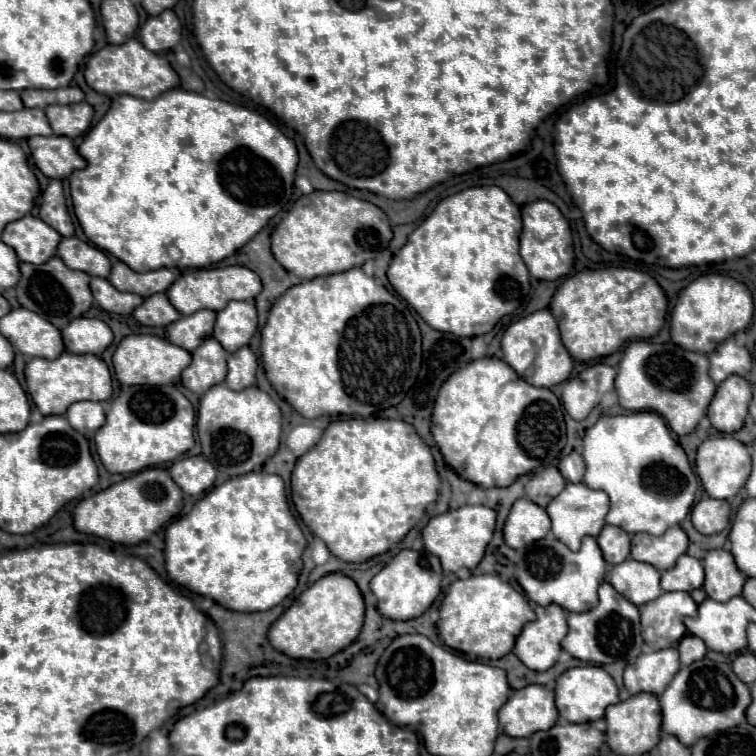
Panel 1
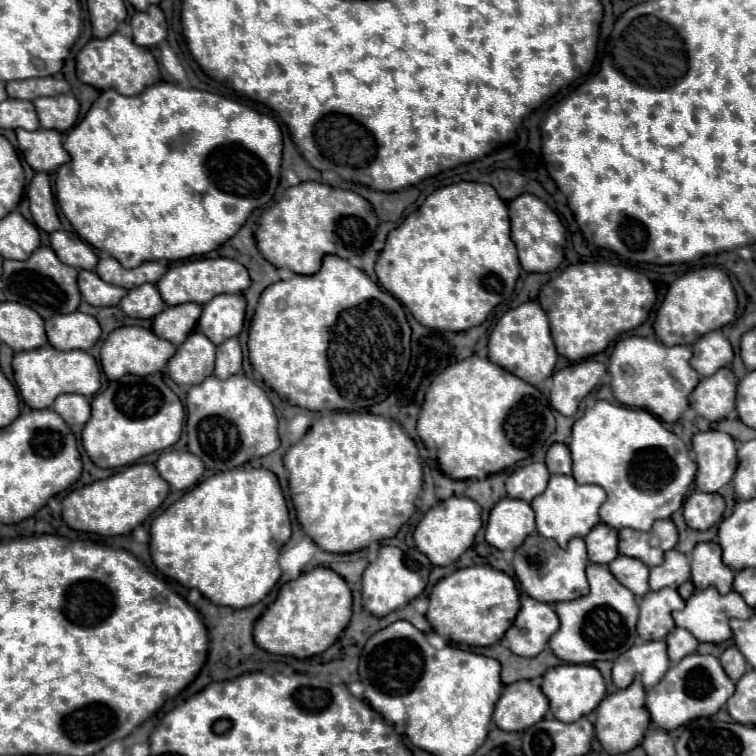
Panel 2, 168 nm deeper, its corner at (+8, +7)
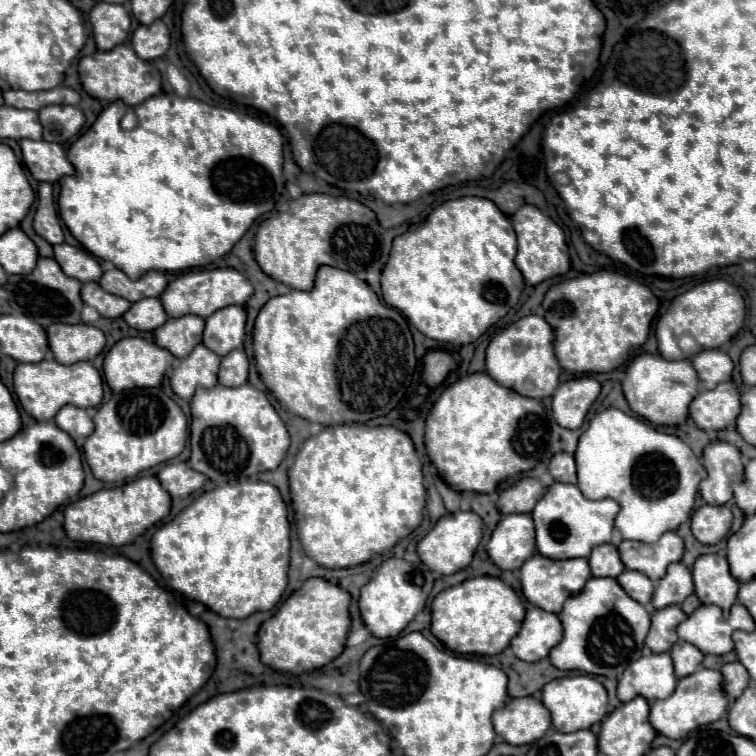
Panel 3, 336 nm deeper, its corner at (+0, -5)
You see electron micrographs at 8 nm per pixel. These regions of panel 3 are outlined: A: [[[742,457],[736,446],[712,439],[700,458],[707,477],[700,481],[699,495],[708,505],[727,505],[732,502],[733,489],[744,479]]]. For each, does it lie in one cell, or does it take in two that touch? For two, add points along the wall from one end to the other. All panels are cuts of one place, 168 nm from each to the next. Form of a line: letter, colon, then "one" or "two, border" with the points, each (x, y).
A: one

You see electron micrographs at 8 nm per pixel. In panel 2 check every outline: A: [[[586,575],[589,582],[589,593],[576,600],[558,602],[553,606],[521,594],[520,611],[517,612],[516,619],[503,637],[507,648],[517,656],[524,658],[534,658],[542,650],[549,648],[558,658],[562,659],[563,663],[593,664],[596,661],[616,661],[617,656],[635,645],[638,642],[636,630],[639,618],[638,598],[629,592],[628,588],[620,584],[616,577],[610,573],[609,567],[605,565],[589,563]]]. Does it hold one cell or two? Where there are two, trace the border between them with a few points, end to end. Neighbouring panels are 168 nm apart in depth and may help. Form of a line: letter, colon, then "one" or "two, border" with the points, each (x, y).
A: two, border (554, 606), (555, 614), (559, 620), (559, 627), (547, 641), (548, 647)

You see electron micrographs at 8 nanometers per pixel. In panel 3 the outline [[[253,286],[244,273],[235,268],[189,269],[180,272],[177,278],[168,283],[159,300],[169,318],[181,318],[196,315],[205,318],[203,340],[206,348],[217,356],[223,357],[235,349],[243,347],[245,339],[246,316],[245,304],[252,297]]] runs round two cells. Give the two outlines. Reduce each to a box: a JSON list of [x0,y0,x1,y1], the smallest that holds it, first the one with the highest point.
[[159,267,252,319],[203,306,247,357]]

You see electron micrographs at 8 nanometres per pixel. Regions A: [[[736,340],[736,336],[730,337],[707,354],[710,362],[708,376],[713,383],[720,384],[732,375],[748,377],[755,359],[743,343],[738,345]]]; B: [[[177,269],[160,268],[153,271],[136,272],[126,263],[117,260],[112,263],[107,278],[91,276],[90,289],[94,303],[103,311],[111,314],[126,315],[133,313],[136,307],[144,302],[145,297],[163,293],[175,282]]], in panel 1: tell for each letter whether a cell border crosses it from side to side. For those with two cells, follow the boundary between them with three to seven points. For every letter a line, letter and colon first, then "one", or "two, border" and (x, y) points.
A: one
B: two, border (106, 278), (119, 290), (135, 292), (143, 298)

